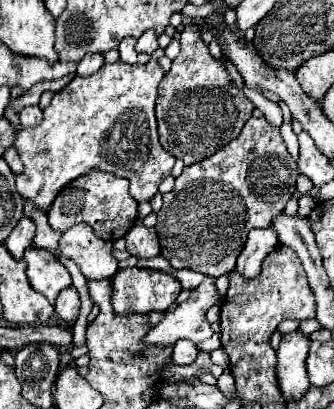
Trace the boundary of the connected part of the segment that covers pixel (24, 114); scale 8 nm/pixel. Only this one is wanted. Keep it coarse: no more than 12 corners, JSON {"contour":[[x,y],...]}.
{"contour":[[38,105],[24,107],[18,117],[24,129],[42,121]]}

